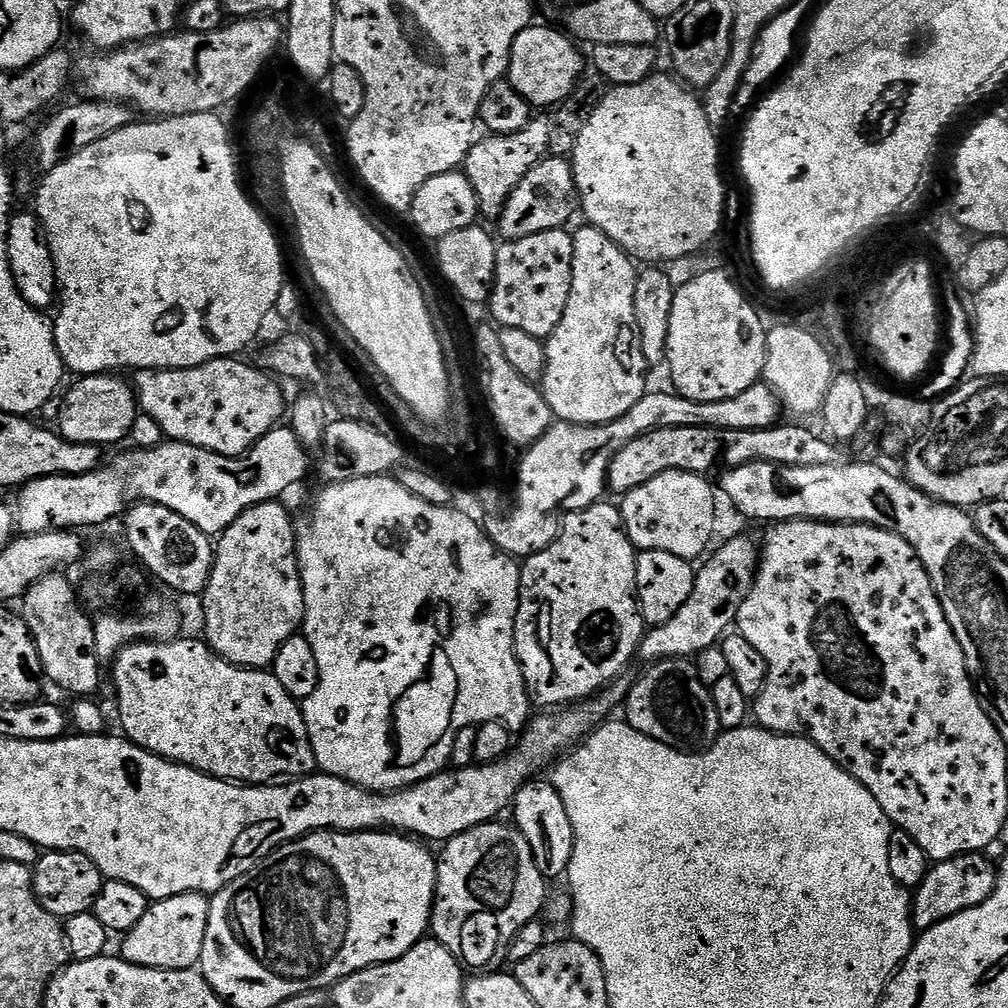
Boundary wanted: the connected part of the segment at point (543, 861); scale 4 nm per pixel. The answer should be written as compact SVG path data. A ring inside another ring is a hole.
M533 778L518 790L510 805L511 819L526 838L530 854L534 854L534 862L540 873L546 878L563 877L574 850L574 830L570 826L570 814L566 814L566 806L562 806L558 790L547 779L540 779L544 778Z

